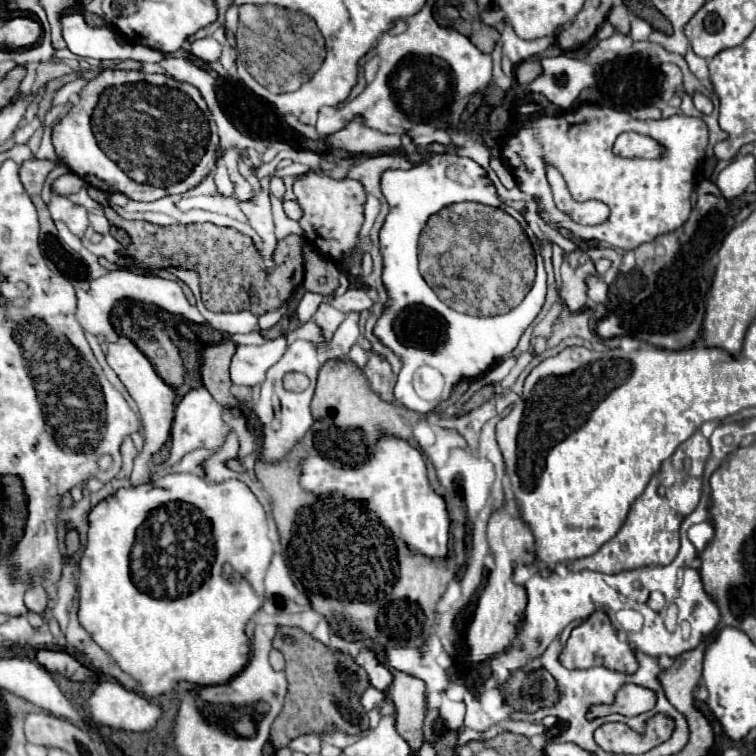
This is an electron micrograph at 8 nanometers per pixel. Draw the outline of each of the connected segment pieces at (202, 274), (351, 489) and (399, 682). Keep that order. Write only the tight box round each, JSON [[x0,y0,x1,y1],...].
[[87,188,305,314],[301,438,449,558],[387,672,425,750]]

